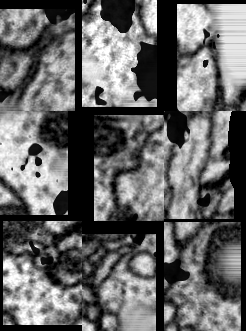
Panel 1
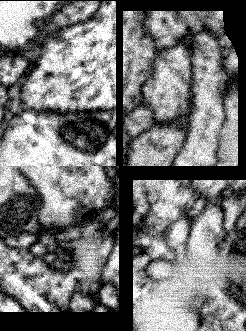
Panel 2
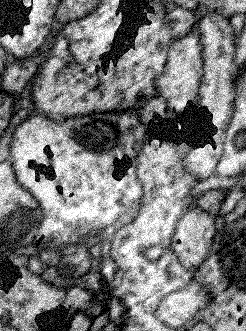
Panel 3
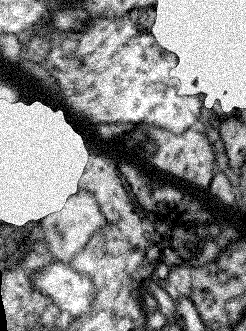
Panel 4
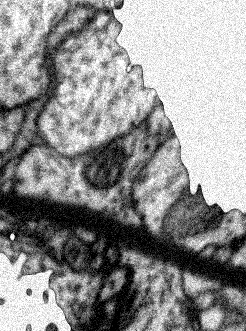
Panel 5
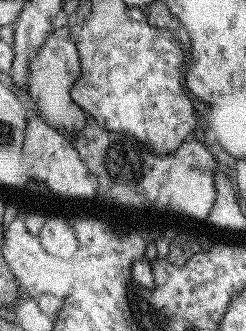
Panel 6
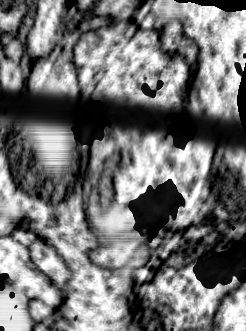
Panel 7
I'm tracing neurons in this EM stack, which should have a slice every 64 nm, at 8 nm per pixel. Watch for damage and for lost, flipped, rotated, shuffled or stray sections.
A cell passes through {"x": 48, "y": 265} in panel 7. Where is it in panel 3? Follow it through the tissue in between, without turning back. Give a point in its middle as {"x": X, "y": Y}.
{"x": 195, "y": 231}

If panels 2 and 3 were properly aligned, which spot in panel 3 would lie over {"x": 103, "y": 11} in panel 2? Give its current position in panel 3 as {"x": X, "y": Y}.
{"x": 101, "y": 10}

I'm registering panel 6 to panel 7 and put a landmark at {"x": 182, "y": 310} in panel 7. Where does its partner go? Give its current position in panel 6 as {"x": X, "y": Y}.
{"x": 184, "y": 313}

